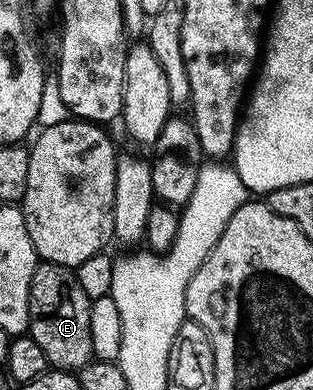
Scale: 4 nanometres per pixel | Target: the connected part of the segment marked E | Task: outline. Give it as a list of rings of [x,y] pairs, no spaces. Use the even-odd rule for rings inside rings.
[[[38,261],[31,276],[27,334],[39,348],[43,348],[43,356],[47,356],[50,367],[58,371],[80,372],[94,361],[90,301],[72,269],[59,263]]]

